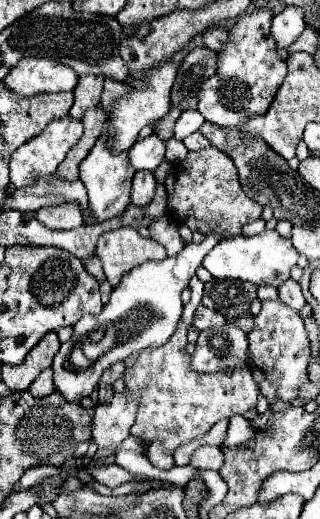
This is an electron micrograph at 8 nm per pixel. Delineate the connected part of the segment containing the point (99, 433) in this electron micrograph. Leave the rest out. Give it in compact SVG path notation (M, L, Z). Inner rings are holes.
M125 393L113 395L109 403L97 405L91 421L91 437L99 451L117 447L125 437L129 437L131 423L135 421L135 401Z

